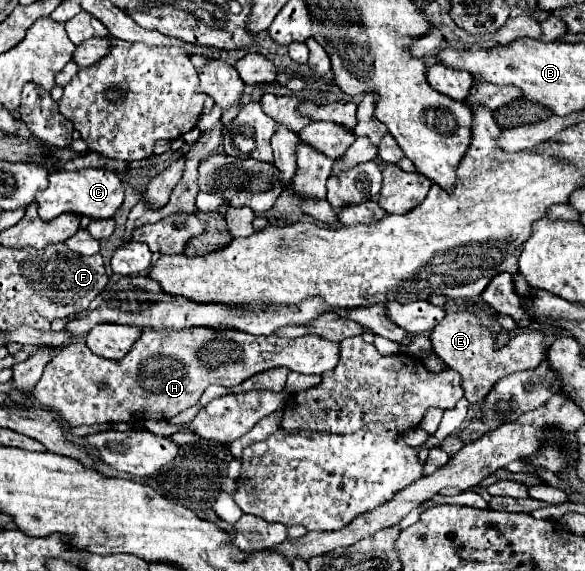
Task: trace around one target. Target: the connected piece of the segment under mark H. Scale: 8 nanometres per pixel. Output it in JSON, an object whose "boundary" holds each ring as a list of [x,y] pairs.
{"boundary":[[[191,327],[191,329],[159,329],[151,331],[145,329],[141,339],[133,345],[131,353],[125,355],[119,361],[105,361],[91,353],[87,345],[79,339],[69,345],[65,345],[61,351],[53,355],[53,359],[47,363],[43,377],[39,379],[37,387],[31,391],[39,403],[45,407],[55,409],[57,415],[61,415],[71,427],[79,425],[95,425],[95,423],[143,423],[147,419],[171,419],[177,413],[181,413],[187,407],[193,407],[203,391],[209,385],[225,385],[235,387],[243,383],[245,379],[267,371],[275,367],[285,367],[295,373],[303,375],[315,375],[325,373],[335,367],[339,361],[339,343],[327,341],[317,335],[303,335],[297,339],[281,339],[275,335],[269,337],[257,337],[241,331],[215,331],[209,327]]]}

